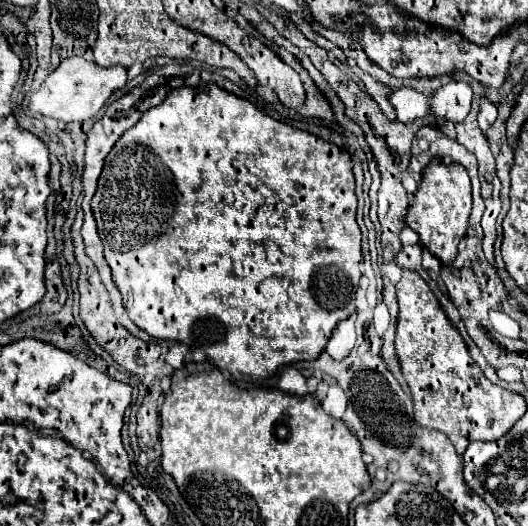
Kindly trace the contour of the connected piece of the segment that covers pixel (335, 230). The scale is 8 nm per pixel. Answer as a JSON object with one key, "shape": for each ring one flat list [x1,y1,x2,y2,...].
{"shape":[[208,84,204,90,190,86,172,90,162,104,146,110,140,122,124,132,122,138,114,144,112,152,106,156,104,170,98,180,98,190,92,198,98,234,104,240,104,254,134,324,138,324,154,338,176,340,192,348,202,348,220,370,228,370,232,376,248,374,252,378,268,378,280,366,292,362,316,360,326,348,328,336,336,324,356,312,354,300,358,280,362,276,362,232,356,222,356,206,358,202,354,194,350,152,344,152,336,144,316,138,306,130,296,130,270,118,252,102,238,98,218,88,216,84]]}

